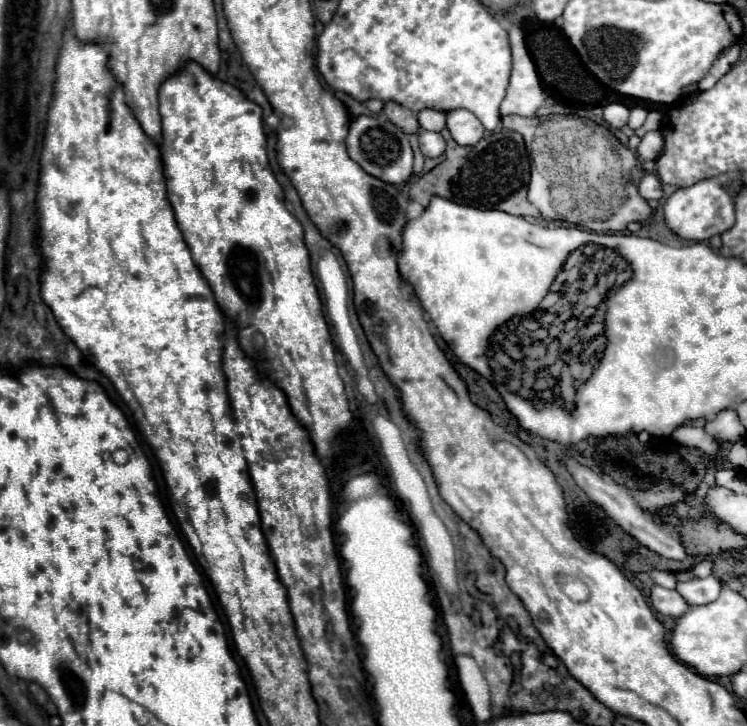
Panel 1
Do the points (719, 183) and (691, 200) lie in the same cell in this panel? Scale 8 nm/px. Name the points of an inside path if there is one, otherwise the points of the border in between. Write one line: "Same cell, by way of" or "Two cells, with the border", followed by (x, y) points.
Same cell, by way of (705, 186)

